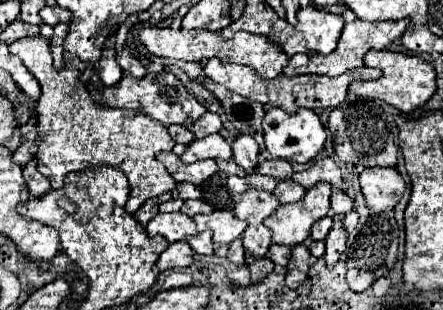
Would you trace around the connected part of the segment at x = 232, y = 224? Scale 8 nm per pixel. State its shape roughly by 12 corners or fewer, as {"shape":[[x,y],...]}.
{"shape":[[229,211],[195,215],[197,231],[213,231],[213,243],[241,239],[245,221]]}

